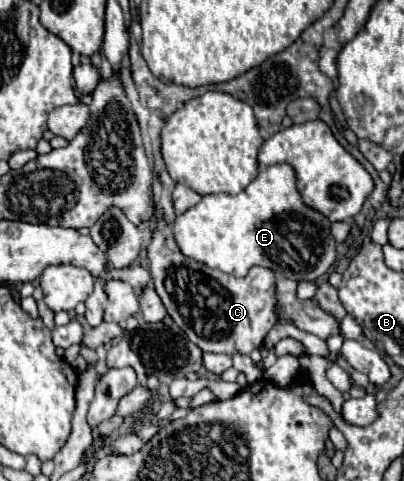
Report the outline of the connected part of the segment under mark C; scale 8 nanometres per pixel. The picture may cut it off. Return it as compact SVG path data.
M163 217L157 219L153 229L147 259L155 291L161 297L167 313L185 331L189 341L203 351L227 355L251 353L263 345L265 335L277 323L275 275L271 269L253 267L245 277L233 277L201 265L177 249L171 223L167 223Z

